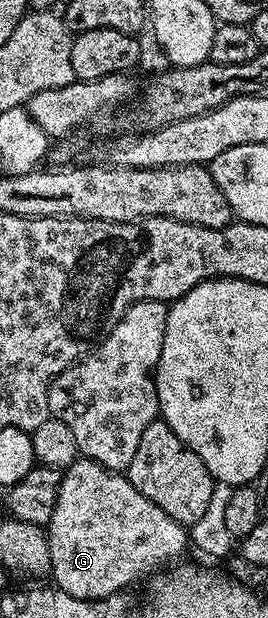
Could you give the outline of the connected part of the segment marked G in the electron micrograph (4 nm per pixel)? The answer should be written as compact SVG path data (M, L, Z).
M82 457L76 458L75 463L62 472L57 505L53 505L53 517L45 530L51 558L50 578L55 578L52 579L54 586L60 591L78 599L107 599L126 592L130 583L146 580L156 569L174 564L180 558L178 555L189 547L188 528L173 521L169 513L157 509L149 497L137 493L126 474L108 471L99 463Z

